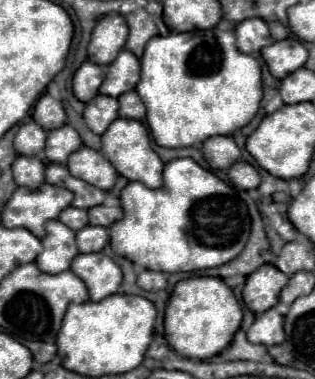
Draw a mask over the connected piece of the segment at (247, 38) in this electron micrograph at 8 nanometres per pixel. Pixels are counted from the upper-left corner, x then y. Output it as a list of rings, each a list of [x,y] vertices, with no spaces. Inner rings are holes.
[[[247,18],[237,24],[233,32],[237,38],[237,48],[245,54],[257,54],[263,46],[269,46],[273,42],[269,26],[261,18]]]

